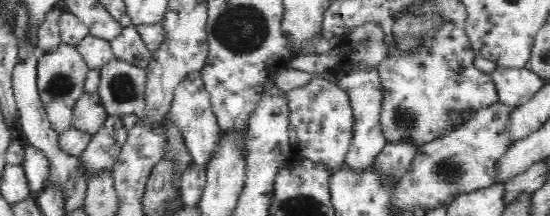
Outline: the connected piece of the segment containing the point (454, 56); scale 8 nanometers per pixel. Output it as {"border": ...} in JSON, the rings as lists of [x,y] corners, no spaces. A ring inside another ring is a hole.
{"border":[[[450,22],[449,25],[442,28],[441,34],[438,35],[433,46],[434,50],[431,54],[402,56],[396,53],[393,45],[390,44],[389,60],[376,70],[381,80],[382,93],[379,125],[387,144],[408,145],[420,149],[421,146],[440,140],[465,125],[480,110],[486,110],[490,106],[501,103],[492,73],[486,73],[474,64],[476,56],[461,24]]]}

